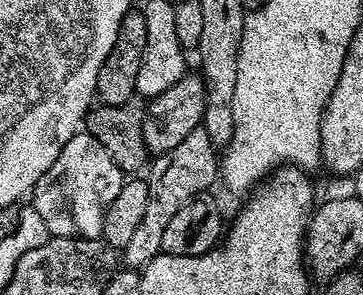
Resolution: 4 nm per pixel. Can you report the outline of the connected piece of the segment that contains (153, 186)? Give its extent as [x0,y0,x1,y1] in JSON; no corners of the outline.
[121,130,221,269]

